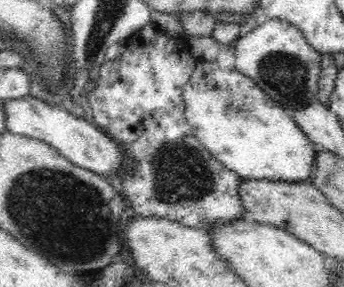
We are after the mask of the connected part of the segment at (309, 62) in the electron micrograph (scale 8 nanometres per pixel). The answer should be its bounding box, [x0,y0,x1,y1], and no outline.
[234,19,322,118]

